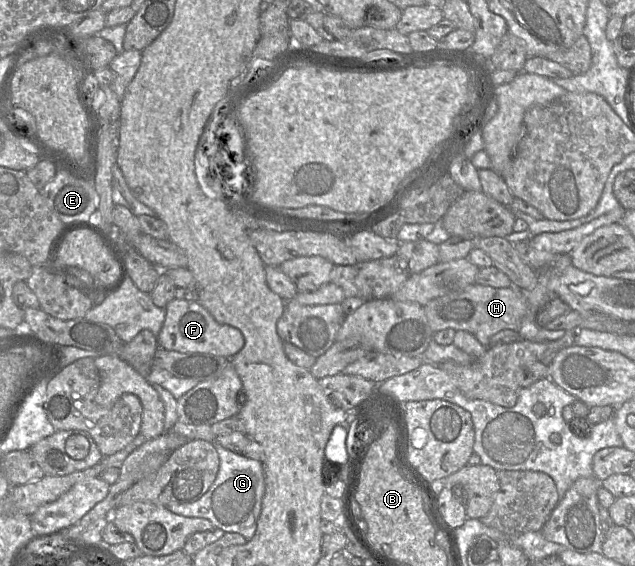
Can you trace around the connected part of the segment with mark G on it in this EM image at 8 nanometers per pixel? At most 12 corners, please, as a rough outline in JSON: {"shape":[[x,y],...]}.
{"shape":[[211,425],[169,431],[213,443],[220,466],[200,499],[168,505],[247,541],[265,494],[263,463],[221,446]]}

